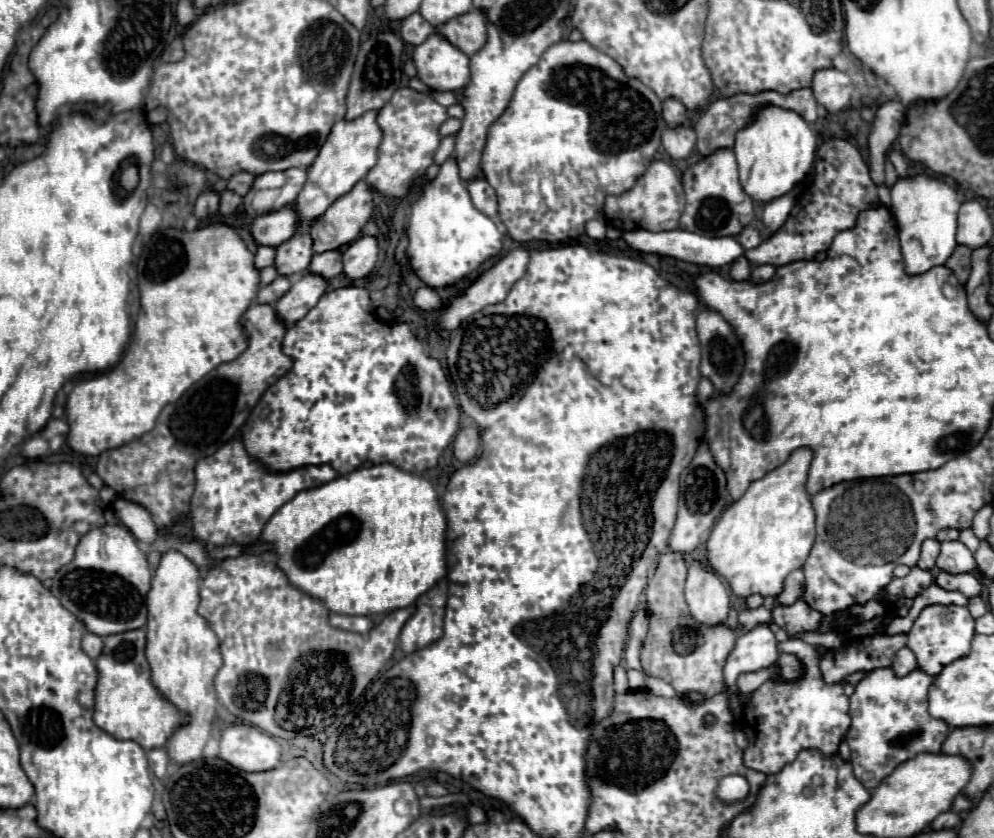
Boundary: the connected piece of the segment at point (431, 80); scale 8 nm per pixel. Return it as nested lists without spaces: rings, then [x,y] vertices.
[[[433,32],[413,52],[417,78],[435,92],[459,92],[469,82],[469,56]]]

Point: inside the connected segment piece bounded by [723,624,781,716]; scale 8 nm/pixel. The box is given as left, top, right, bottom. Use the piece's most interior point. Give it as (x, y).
(756, 649)

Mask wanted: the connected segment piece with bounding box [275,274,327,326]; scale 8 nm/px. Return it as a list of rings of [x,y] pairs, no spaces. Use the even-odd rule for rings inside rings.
[[[303,274],[301,278],[297,278],[291,290],[275,304],[275,312],[279,320],[285,322],[287,326],[299,322],[319,302],[325,288],[327,282],[321,276]]]

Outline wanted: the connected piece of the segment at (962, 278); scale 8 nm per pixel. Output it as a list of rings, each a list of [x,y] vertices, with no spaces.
[[[957,246],[957,250],[947,260],[945,266],[957,276],[961,286],[965,286],[967,278],[969,278],[969,272],[971,272],[971,250],[967,246]]]

